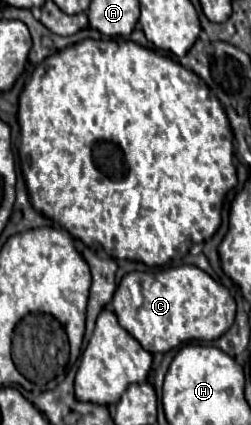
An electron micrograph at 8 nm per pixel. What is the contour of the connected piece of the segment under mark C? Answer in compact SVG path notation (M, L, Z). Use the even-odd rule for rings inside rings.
M189 264L153 272L127 274L113 296L113 308L119 318L119 324L135 340L139 340L141 346L147 348L147 352L169 352L189 340L217 340L219 336L223 336L223 332L227 332L227 328L231 328L235 320L235 300L229 290L201 268Z

